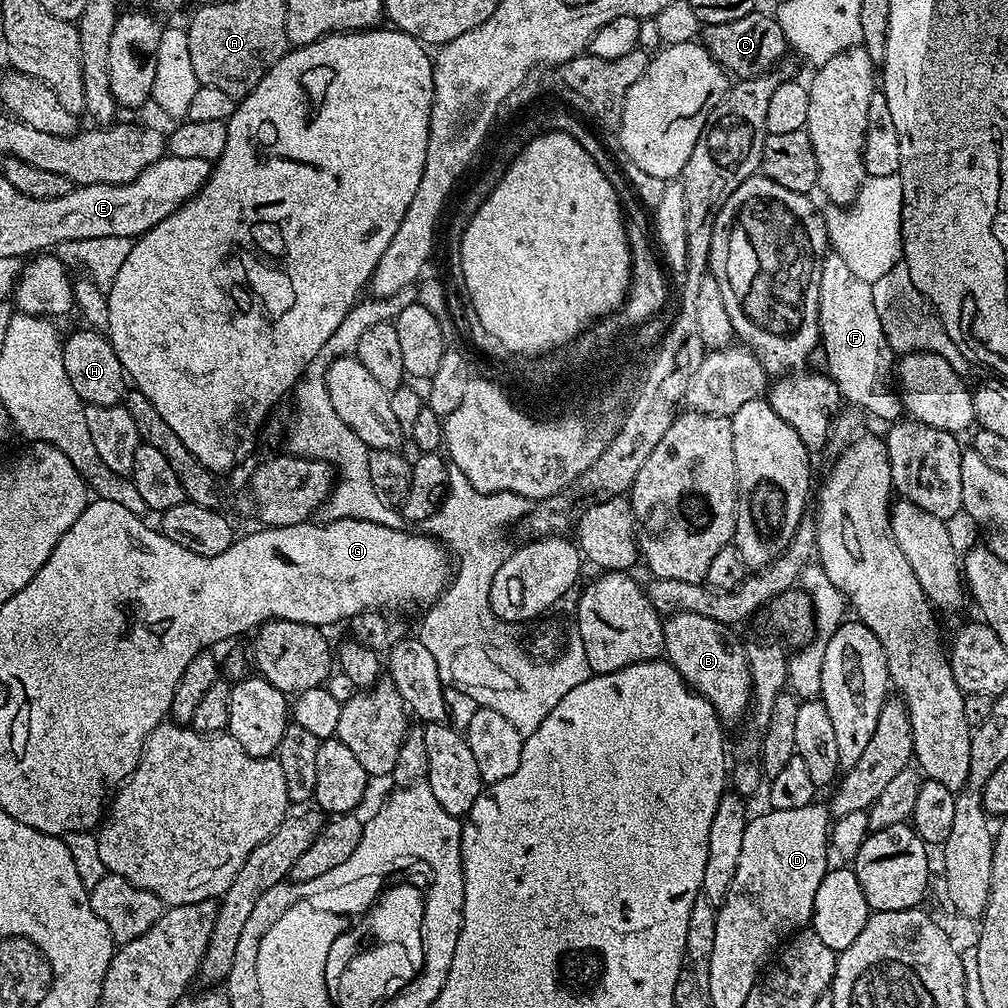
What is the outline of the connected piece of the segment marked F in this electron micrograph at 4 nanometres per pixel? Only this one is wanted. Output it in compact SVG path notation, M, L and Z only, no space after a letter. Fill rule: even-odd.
M833 250L825 255L822 266L818 286L818 322L819 347L822 352L824 348L823 367L838 386L841 397L852 403L849 405L859 406L869 417L877 416L887 422L901 419L902 405L894 387L894 353L890 342L886 342L886 334L882 334L872 286L859 279Z

